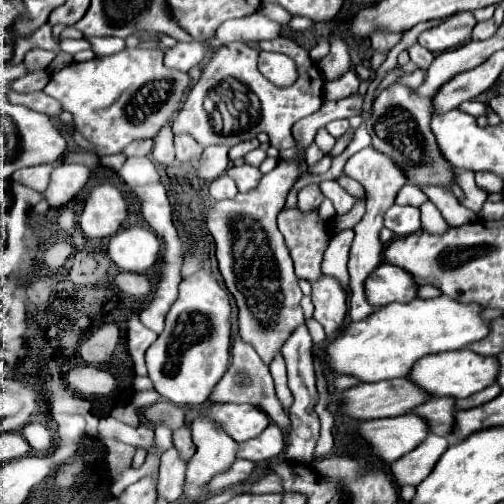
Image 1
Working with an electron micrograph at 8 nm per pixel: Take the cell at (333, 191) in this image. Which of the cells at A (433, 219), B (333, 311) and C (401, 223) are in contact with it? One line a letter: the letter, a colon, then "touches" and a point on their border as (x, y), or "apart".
A: apart
B: apart
C: apart

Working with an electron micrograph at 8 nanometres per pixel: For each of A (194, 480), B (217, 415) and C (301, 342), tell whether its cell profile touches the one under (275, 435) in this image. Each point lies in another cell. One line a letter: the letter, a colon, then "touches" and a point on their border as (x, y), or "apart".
A: touches (235, 451)
B: touches (255, 436)
C: touches (285, 445)

